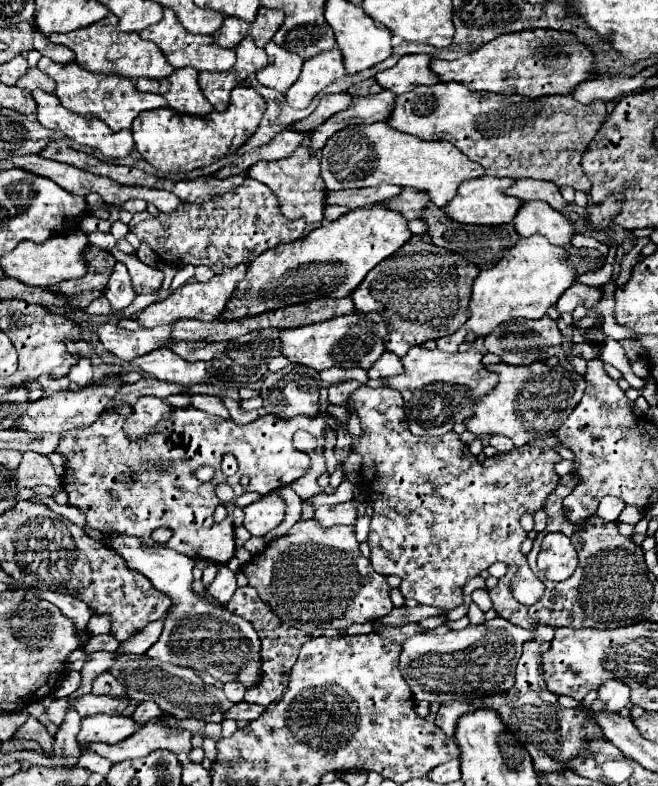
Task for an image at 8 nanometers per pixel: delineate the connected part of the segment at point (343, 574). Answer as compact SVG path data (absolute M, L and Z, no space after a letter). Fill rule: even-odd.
M297 521L297 523L289 529L287 535L283 535L283 537L271 541L263 553L255 555L255 557L251 559L251 563L243 565L243 573L247 575L249 585L257 589L259 597L261 597L261 599L263 599L263 601L265 601L265 603L267 603L267 605L269 605L269 607L271 607L283 621L289 621L293 627L299 627L299 629L305 631L305 633L313 633L315 629L337 629L337 631L343 631L343 629L351 627L353 623L371 623L371 621L377 621L377 619L381 619L383 615L387 615L387 613L393 609L393 603L391 603L391 597L389 597L391 587L387 585L387 579L385 579L383 575L375 573L375 569L371 567L369 559L361 555L361 551L359 551L359 543L357 543L357 539L355 539L355 531L353 531L351 525L349 525L349 527L347 527L347 525L339 525L339 527L323 529L323 527L317 527L317 523L313 523L313 521ZM295 589L309 589L311 597L309 597L307 601L305 601L305 597L295 597L295 599L291 599L291 595L295 593Z

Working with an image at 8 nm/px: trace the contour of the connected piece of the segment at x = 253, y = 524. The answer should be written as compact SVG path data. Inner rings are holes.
M267 495L267 497L261 497L259 501L247 505L243 509L243 513L245 513L243 527L251 535L263 537L283 521L285 503L279 495Z

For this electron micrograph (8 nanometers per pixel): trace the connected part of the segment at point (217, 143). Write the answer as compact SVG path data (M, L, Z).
M235 87L231 91L231 103L225 111L217 113L213 111L207 117L191 117L191 115L179 115L165 109L153 109L143 111L133 121L133 139L137 151L159 171L165 173L187 173L197 167L207 167L213 161L235 153L259 127L259 121L265 111L265 99L253 89L253 87Z

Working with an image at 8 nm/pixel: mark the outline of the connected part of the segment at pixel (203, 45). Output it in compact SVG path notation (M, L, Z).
M165 9L165 15L163 19L157 23L157 25L151 25L147 27L143 33L141 33L143 39L147 41L153 41L155 45L161 47L161 51L165 53L167 61L173 65L173 67L195 67L197 71L229 71L233 65L235 65L235 51L233 49L223 49L219 47L211 35L193 35L189 31L185 31L185 27L179 23L175 11L171 9Z

